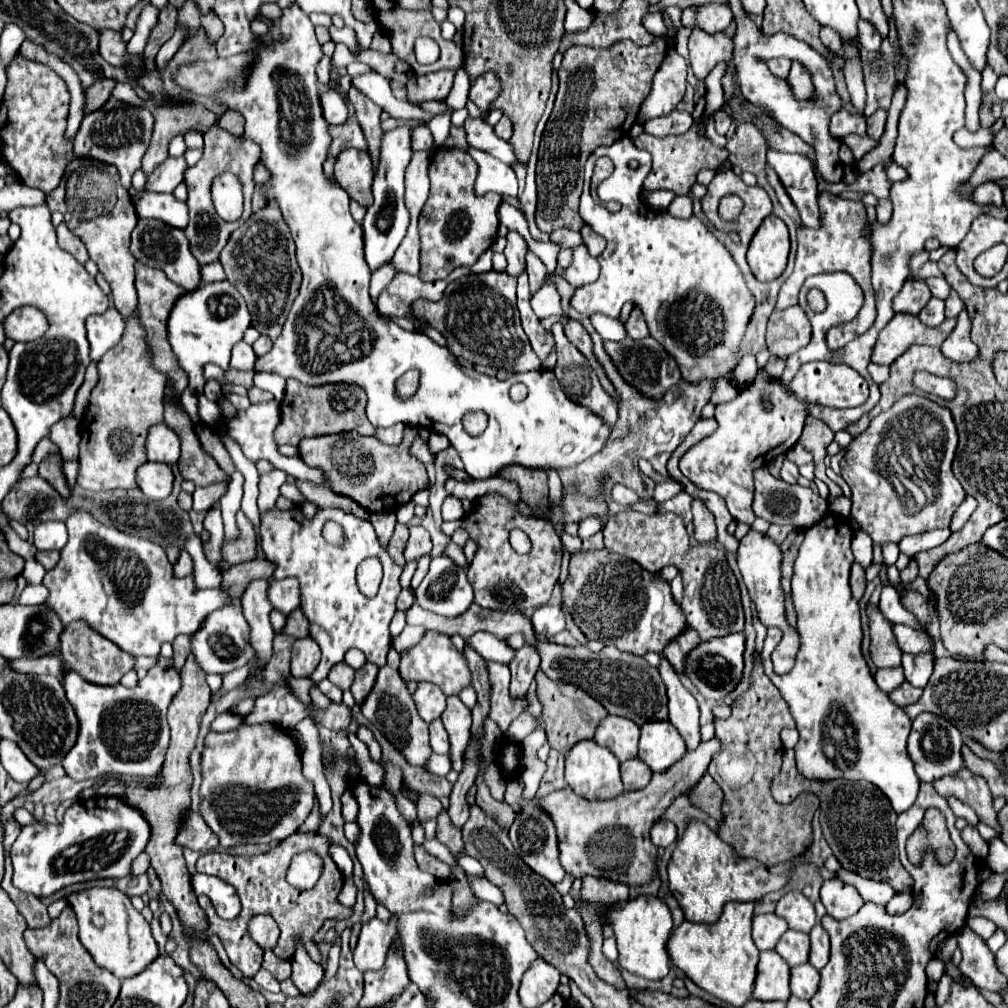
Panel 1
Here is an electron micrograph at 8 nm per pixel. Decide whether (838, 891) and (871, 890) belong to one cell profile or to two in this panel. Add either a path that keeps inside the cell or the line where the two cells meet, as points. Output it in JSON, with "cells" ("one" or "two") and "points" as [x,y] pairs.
{"cells":"two","points":[[837,877],[839,879],[842,879],[845,883],[854,885],[858,889],[860,896],[862,896],[862,898],[865,901]]}

